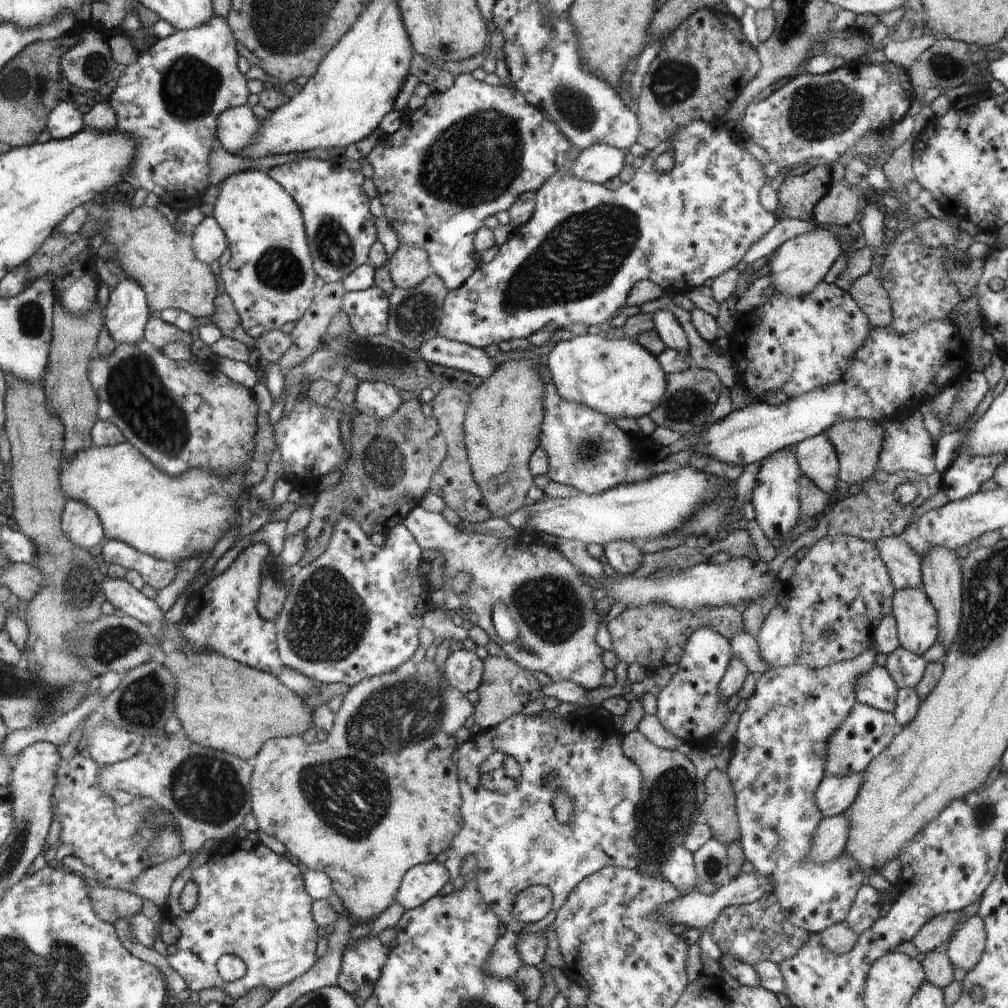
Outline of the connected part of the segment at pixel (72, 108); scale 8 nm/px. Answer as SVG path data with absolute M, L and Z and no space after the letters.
M60 101L59 106L51 112L47 131L52 139L70 139L82 130L82 112L74 102Z

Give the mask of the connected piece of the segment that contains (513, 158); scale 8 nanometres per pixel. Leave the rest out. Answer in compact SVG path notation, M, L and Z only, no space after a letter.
M470 73L461 74L455 77L454 84L444 92L434 92L428 96L424 107L408 116L408 122L403 122L393 134L385 134L379 140L374 149L367 155L367 160L374 168L372 178L376 186L377 197L386 208L388 224L394 229L399 238L399 244L418 245L425 249L430 257L433 272L443 278L448 290L457 289L467 282L474 274L476 260L474 260L474 234L477 234L480 226L484 226L482 220L488 216L494 216L498 212L508 211L514 206L525 192L537 192L559 168L568 166L568 152L572 148L571 141L560 132L560 129L552 122L544 118L538 108L532 106L519 89L511 89L506 84L493 86L474 79Z

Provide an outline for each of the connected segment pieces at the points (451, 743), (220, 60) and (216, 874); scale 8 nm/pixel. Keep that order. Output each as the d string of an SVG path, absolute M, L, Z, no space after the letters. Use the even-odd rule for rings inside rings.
M412 659L396 667L394 671L364 679L356 687L347 689L340 709L335 714L333 728L328 732L324 742L308 743L303 739L303 735L268 739L263 750L259 751L253 760L255 772L252 775L251 805L258 828L268 836L280 840L286 846L287 854L292 855L298 863L308 866L309 869L324 872L333 884L333 893L342 901L348 917L355 923L370 925L372 918L380 916L394 902L394 896L402 886L400 884L402 876L416 865L434 861L440 852L445 852L451 846L452 839L464 826L460 806L459 776L450 756L456 750L456 732L464 726L466 718L470 718L475 712L464 693L451 685L445 675L434 669L436 669L434 661L424 659L422 662L416 662Z
M214 15L197 29L176 31L165 39L156 39L139 53L134 64L122 67L116 88L106 97L116 113L116 130L137 142L132 168L124 173L123 180L136 189L154 192L161 204L178 212L202 204L200 196L206 190L209 156L220 114L248 102L246 78L236 66L238 54L234 44L237 42L232 33L228 20Z
M228 837L203 866L191 868L188 865L172 883L164 909L168 920L178 926L180 937L175 944L178 947L176 954L167 957L169 964L182 976L193 994L204 988L222 988L236 1000L258 987L276 992L316 964L318 934L314 916L310 916L310 904L313 902L304 885L298 866L284 855L278 856L263 843L252 842L247 837ZM189 880L198 885L198 899L193 910L184 911L178 898ZM224 954L236 954L246 965L246 974L240 980L226 982L220 978L216 962Z

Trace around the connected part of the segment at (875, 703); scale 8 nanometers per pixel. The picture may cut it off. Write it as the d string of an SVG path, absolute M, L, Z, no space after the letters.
M874 663L859 680L857 702L893 713L899 689L885 667Z

